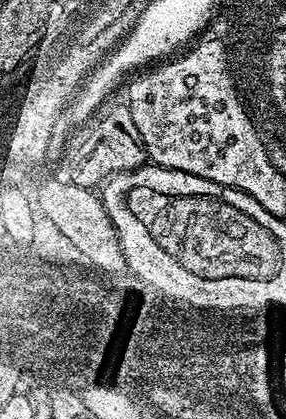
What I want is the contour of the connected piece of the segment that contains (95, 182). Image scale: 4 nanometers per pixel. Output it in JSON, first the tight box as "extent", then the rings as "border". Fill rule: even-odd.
{"extent":[64,103,147,189],"border":[[[105,103],[90,120],[70,135],[64,162],[71,175],[71,184],[97,189],[110,177],[121,172],[131,172],[147,163],[146,147],[140,138],[140,130],[136,130],[136,122],[132,122],[129,103],[114,103]]]}

